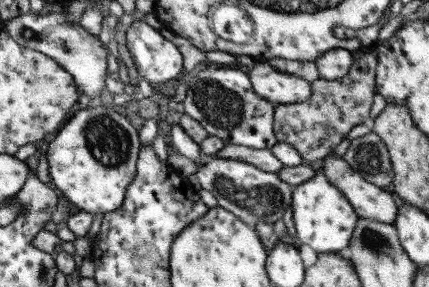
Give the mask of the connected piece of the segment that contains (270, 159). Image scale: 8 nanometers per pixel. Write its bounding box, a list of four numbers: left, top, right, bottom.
[199,144,282,173]

